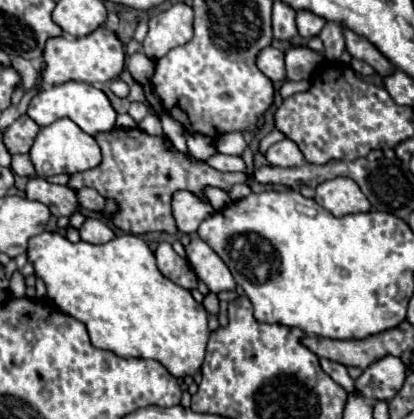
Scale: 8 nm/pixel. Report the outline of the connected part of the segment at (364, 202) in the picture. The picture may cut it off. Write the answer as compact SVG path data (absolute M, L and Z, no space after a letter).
M335 178L319 184L315 202L337 218L355 212L367 212L371 208L369 200L363 196L363 192L359 192L359 186L347 178Z

